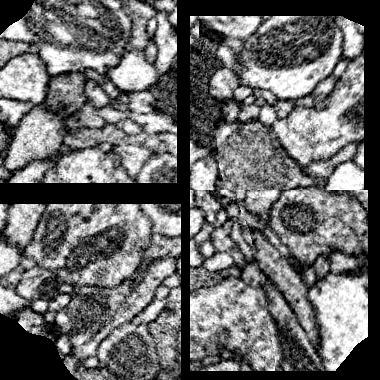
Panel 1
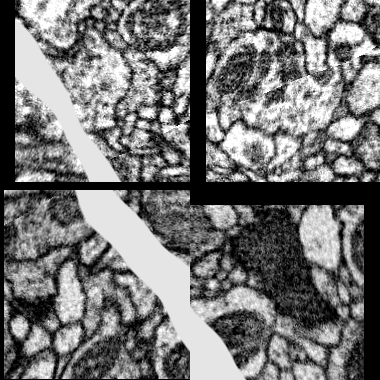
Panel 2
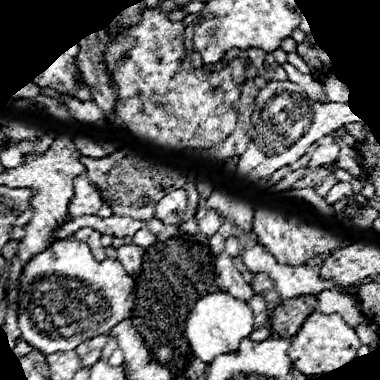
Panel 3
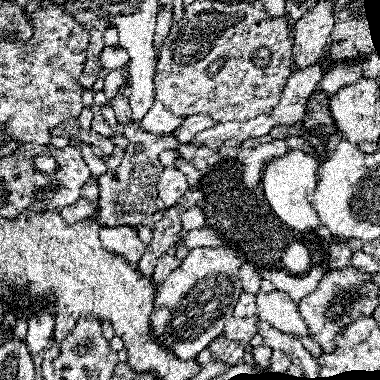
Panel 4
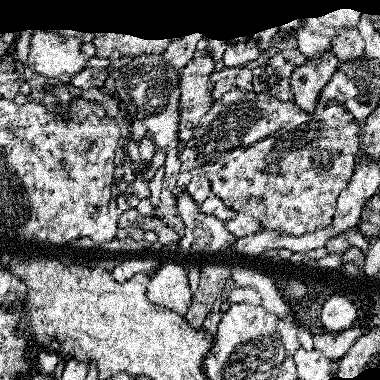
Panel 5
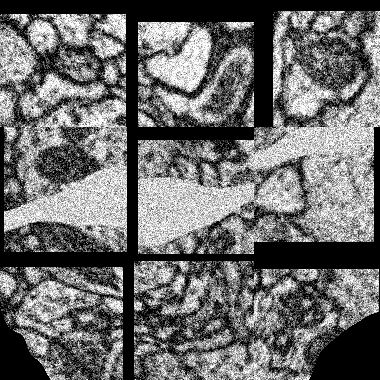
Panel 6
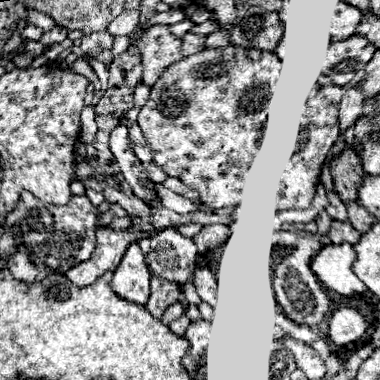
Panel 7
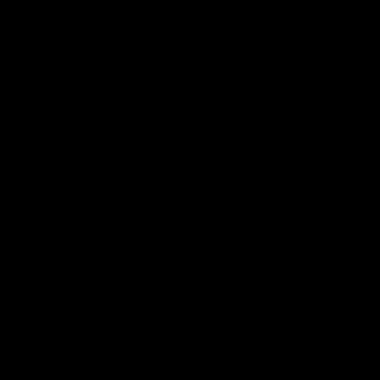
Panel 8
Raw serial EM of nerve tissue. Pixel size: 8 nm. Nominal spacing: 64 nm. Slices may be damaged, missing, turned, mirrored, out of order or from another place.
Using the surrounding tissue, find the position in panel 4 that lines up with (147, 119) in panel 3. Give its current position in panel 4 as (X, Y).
(41, 101)

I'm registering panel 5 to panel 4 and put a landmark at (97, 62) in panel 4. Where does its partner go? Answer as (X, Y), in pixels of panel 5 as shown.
(129, 163)

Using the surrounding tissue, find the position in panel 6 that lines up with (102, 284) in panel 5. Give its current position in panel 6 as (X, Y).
(328, 279)

